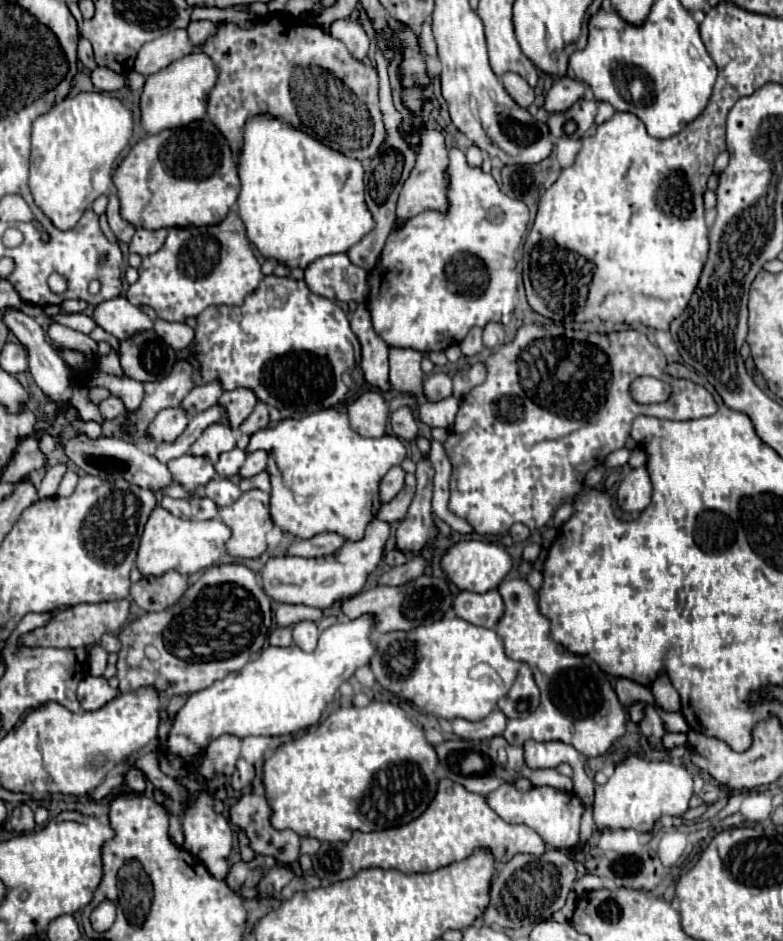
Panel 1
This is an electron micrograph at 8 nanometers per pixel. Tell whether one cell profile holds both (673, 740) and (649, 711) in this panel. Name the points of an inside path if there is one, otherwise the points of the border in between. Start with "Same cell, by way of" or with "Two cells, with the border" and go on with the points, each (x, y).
Two cells, with the border (663, 751), (662, 738), (665, 736), (666, 732)

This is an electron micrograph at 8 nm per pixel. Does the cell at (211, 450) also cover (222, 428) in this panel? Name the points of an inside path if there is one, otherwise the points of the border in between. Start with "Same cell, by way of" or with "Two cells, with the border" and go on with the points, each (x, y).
Same cell, by way of (211, 447)

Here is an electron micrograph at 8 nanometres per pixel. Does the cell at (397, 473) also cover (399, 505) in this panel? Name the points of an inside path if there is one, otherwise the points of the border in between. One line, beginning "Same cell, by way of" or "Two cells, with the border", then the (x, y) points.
Two cells, with the border (383, 503), (391, 502), (400, 493), (400, 490), (402, 490), (405, 484), (405, 474)

